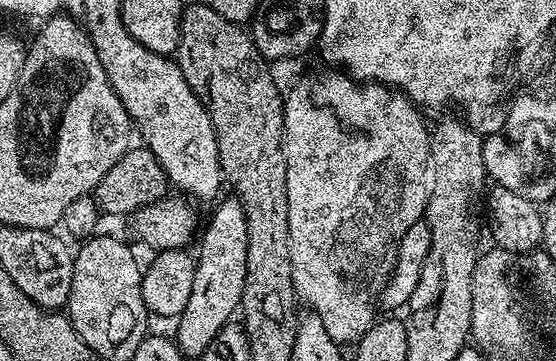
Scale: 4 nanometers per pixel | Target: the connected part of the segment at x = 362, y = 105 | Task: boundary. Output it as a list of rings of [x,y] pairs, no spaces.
[[[343,71],[319,73],[303,81],[283,102],[283,160],[287,163],[287,206],[289,207],[289,239],[291,240],[291,274],[294,290],[307,300],[307,309],[320,317],[325,331],[338,343],[358,343],[377,320],[371,306],[371,292],[386,281],[395,267],[399,241],[413,227],[413,223],[424,220],[427,208],[427,186],[429,184],[429,125],[423,122],[424,114],[408,101],[398,89],[378,83],[360,83]]]

